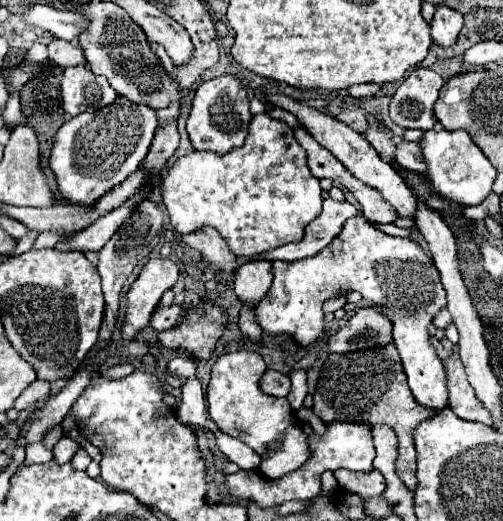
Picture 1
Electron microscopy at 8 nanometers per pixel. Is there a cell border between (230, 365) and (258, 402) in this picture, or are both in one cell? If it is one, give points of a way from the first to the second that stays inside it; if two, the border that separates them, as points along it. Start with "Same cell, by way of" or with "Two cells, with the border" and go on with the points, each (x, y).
Same cell, by way of (249, 380)

